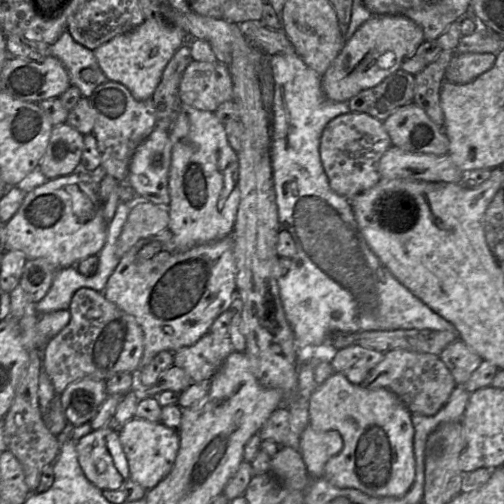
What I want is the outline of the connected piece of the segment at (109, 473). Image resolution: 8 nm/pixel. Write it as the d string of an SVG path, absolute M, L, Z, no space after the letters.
M105 426L91 431L76 441L78 462L86 478L100 490L122 489L124 482L129 479L129 465L123 451L119 434L116 430Z

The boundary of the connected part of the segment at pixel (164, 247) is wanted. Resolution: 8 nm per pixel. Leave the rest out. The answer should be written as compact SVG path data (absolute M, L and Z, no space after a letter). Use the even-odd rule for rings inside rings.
M165 229L159 234L140 239L125 253L109 277L103 291L105 298L121 310L135 317L144 333L144 351L138 368L133 372L138 380L139 372L147 366L161 351L172 353L191 346L209 333L216 318L227 311L236 291L236 266L234 258L234 241L232 235L225 238L194 246L185 251L175 249L173 234ZM160 242L161 251L147 260L138 259L138 251L146 244Z

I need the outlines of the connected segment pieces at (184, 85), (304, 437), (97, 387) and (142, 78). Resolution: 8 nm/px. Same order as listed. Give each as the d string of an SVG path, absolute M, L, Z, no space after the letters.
M193 60L182 75L179 96L183 104L215 112L223 102L233 99L233 82L228 67L218 61Z
M308 425L301 434L299 452L312 479L323 478L328 460L343 448L338 431L315 431Z
M83 378L70 383L59 395L69 425L90 422L108 396L106 380Z
M145 19L132 31L114 37L93 52L108 80L123 84L136 100L144 101L152 97L165 67L185 40L186 33L172 23Z

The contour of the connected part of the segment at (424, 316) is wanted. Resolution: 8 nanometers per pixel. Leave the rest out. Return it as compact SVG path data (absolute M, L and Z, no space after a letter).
M296 53L270 56L270 65L274 78L270 158L278 220L281 230L291 234L297 248L289 271L278 278L278 287L297 348L322 345L326 336L334 331L430 329L457 332L451 322L413 295L380 262L360 232L349 200L335 193L329 185L320 157L320 139L331 120L351 111L348 101L328 99L321 87L321 76Z

